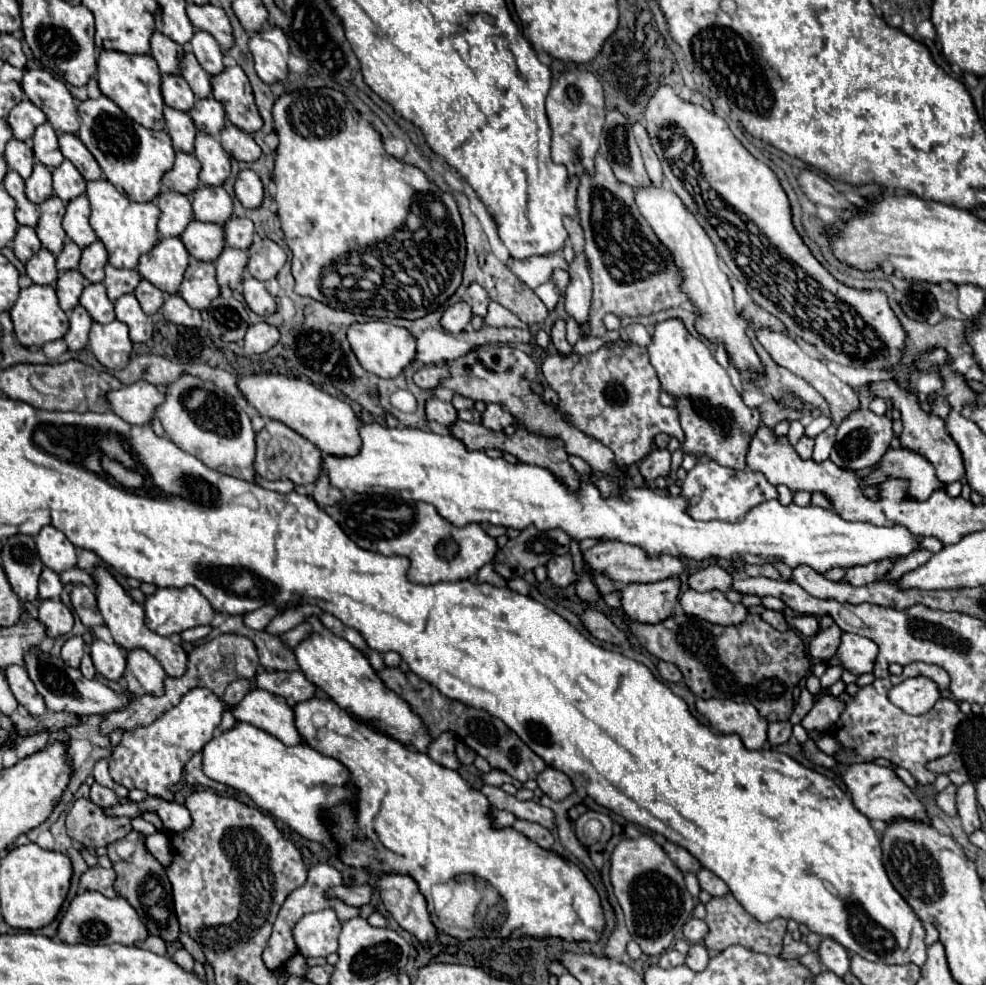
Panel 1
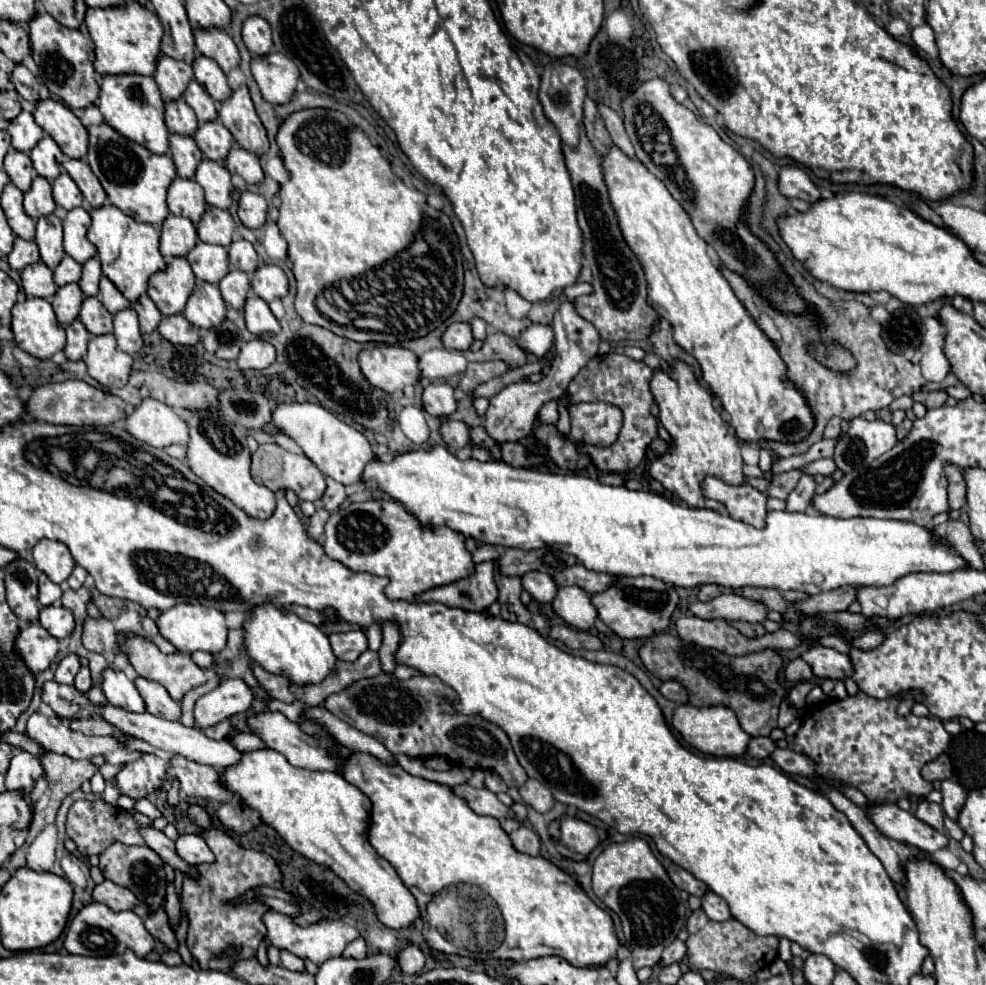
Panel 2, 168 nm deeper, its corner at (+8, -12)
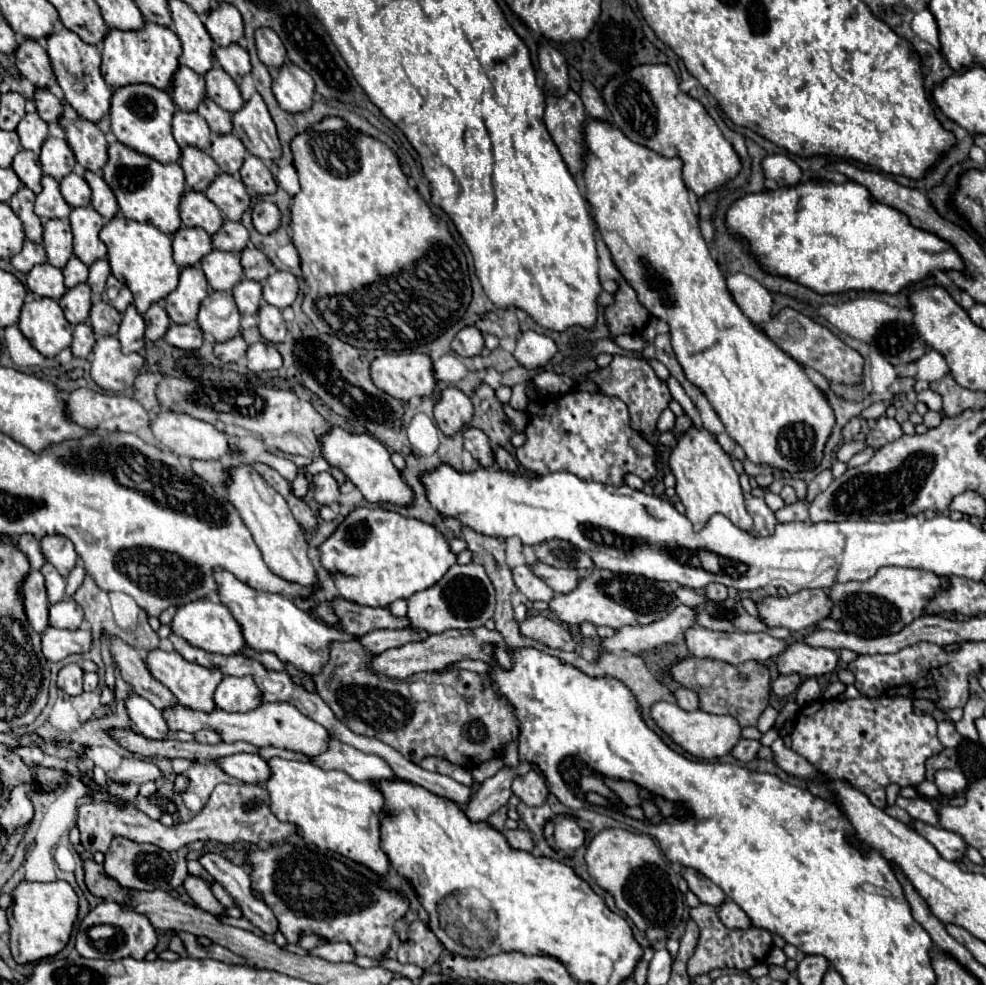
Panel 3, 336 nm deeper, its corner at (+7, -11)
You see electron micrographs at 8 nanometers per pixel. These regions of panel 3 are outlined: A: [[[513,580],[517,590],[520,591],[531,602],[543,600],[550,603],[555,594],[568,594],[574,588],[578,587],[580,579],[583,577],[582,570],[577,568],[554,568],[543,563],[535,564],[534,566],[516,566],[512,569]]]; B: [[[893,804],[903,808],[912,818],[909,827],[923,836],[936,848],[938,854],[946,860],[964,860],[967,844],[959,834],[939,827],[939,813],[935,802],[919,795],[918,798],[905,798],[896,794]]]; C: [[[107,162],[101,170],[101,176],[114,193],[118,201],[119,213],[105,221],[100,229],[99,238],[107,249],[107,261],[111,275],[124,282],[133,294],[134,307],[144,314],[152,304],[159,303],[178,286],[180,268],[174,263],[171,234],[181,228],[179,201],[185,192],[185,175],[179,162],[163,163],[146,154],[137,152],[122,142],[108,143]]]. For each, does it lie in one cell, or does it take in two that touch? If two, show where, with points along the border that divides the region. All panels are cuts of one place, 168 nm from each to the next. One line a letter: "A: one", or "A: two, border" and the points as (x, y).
A: two, border (531, 566), (531, 571), (555, 593)
B: two, border (912, 819), (919, 819), (938, 826)
C: two, border (119, 213), (137, 221), (151, 223), (170, 235)

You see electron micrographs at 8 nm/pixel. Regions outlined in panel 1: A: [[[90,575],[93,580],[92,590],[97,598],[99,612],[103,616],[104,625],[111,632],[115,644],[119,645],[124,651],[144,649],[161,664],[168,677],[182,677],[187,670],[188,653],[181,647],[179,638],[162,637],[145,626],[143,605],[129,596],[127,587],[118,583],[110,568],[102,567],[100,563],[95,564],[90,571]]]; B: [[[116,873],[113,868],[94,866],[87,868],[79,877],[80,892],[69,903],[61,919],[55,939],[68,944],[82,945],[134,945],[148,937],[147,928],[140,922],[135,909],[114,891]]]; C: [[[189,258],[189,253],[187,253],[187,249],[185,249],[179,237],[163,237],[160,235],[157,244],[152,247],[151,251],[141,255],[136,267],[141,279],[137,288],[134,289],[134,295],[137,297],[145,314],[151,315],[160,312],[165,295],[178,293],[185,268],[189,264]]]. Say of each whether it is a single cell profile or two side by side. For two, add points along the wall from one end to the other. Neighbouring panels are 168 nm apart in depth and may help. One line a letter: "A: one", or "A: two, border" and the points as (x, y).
A: one
B: two, border (81, 891), (83, 889), (96, 890), (104, 896), (116, 896)
C: two, border (141, 278), (146, 278), (164, 295)

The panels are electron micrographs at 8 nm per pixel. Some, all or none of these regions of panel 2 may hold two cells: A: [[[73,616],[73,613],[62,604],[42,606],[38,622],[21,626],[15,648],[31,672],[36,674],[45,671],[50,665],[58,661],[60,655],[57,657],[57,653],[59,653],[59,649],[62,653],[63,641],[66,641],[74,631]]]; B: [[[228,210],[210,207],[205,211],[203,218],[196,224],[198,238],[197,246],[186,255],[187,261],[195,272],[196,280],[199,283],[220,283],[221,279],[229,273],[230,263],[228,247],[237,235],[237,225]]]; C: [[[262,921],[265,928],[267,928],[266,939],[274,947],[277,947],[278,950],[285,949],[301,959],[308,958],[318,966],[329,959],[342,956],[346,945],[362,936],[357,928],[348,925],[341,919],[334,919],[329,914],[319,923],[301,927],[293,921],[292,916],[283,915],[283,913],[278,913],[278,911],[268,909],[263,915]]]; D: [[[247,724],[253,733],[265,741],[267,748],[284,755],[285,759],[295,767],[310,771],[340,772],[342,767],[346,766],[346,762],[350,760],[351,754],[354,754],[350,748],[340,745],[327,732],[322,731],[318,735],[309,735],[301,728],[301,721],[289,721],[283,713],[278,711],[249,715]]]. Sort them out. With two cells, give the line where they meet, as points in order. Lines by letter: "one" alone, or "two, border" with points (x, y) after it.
A: two, border (39, 620), (46, 630), (62, 641)
B: two, border (200, 240), (210, 244), (220, 244), (227, 248)
C: one
D: one

